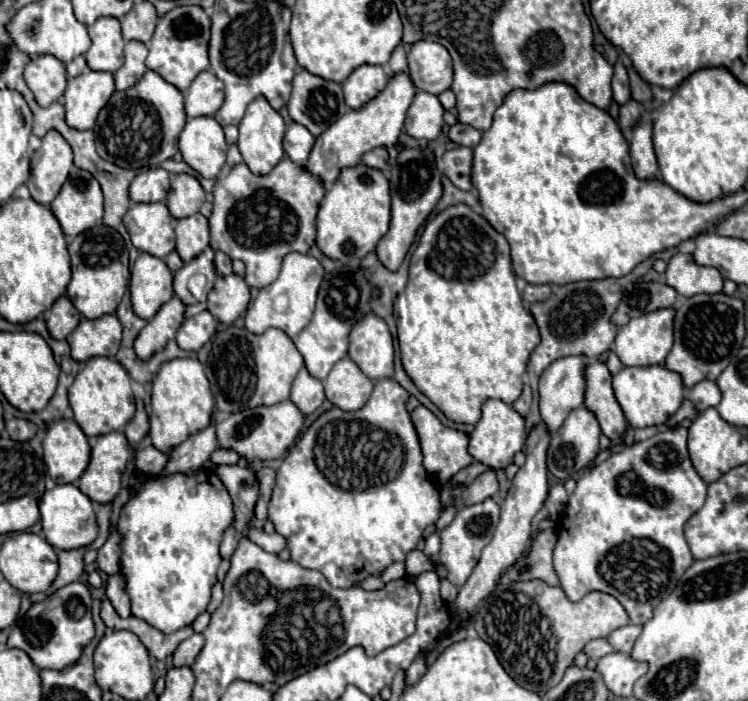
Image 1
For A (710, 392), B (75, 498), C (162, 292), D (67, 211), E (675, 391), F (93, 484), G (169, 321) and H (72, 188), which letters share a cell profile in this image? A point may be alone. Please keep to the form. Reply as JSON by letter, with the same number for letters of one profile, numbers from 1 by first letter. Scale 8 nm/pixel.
{"A":1,"B":2,"C":3,"D":4,"E":5,"F":6,"G":7,"H":4}

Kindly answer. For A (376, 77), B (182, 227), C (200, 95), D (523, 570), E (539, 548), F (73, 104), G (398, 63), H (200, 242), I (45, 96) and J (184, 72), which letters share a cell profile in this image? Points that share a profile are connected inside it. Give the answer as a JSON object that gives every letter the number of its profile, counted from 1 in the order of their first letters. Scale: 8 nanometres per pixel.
{"A":1,"B":2,"C":3,"D":4,"E":4,"F":5,"G":6,"H":2,"I":7,"J":8}

